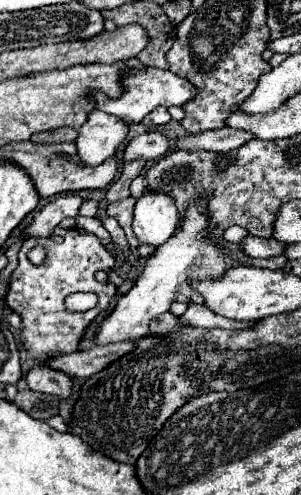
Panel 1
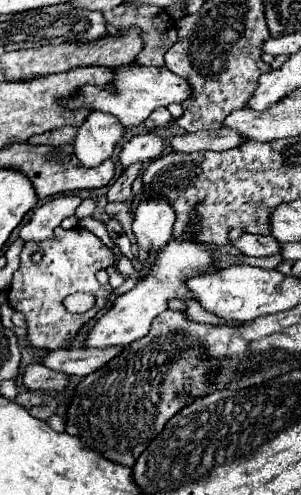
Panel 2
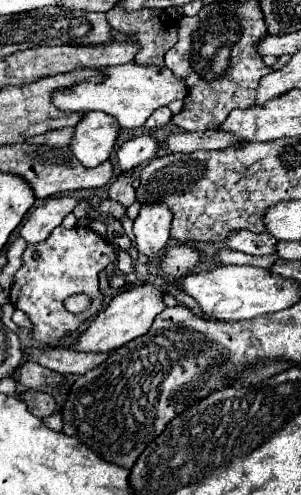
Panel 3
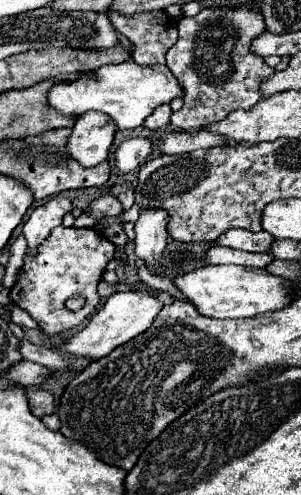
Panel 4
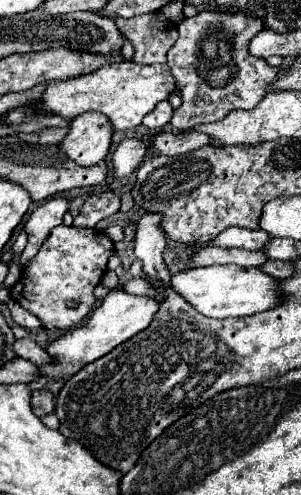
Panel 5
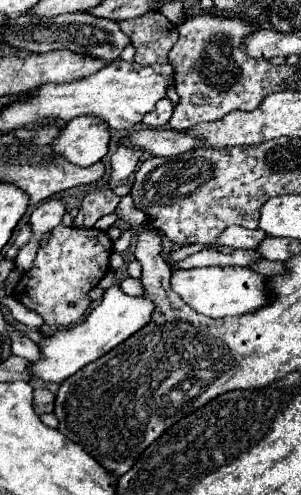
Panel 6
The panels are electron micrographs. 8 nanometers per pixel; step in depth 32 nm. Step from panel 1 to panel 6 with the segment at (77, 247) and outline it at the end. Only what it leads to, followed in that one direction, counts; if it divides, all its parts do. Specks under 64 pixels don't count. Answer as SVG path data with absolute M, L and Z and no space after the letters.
M56 226L52 230L50 242L38 250L34 266L16 286L14 296L18 298L20 294L20 302L26 308L38 312L46 324L72 326L90 308L90 300L86 298L86 294L100 282L100 278L106 276L110 254L112 240L106 232L96 228Z

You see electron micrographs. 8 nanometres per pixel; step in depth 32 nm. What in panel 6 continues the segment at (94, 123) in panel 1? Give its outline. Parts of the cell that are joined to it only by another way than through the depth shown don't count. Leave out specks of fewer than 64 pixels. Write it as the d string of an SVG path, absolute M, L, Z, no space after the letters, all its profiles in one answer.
M80 116L60 128L60 134L50 142L50 148L70 164L90 166L106 156L108 140L110 132L106 124L92 120L92 116Z

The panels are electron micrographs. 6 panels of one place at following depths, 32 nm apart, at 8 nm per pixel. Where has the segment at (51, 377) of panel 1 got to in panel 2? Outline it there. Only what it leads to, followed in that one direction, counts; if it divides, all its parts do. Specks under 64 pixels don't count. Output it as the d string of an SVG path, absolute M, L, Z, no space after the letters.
M34 362L28 364L24 374L22 374L22 384L30 390L50 390L50 392L60 392L68 386L68 376L62 372L52 372L46 366Z

